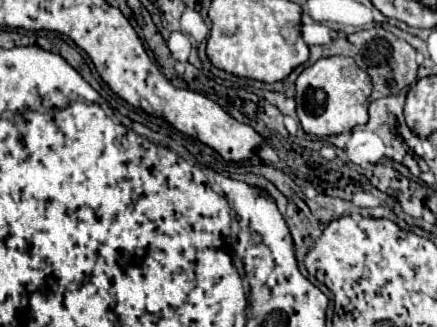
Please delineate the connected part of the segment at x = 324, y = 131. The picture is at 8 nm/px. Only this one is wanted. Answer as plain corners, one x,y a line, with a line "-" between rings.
325,57
317,63
305,67
297,77
297,115
305,133
315,137
329,137
347,133
357,125
365,125
369,115
369,95
371,95
371,79
365,71
361,71
353,59
349,57

